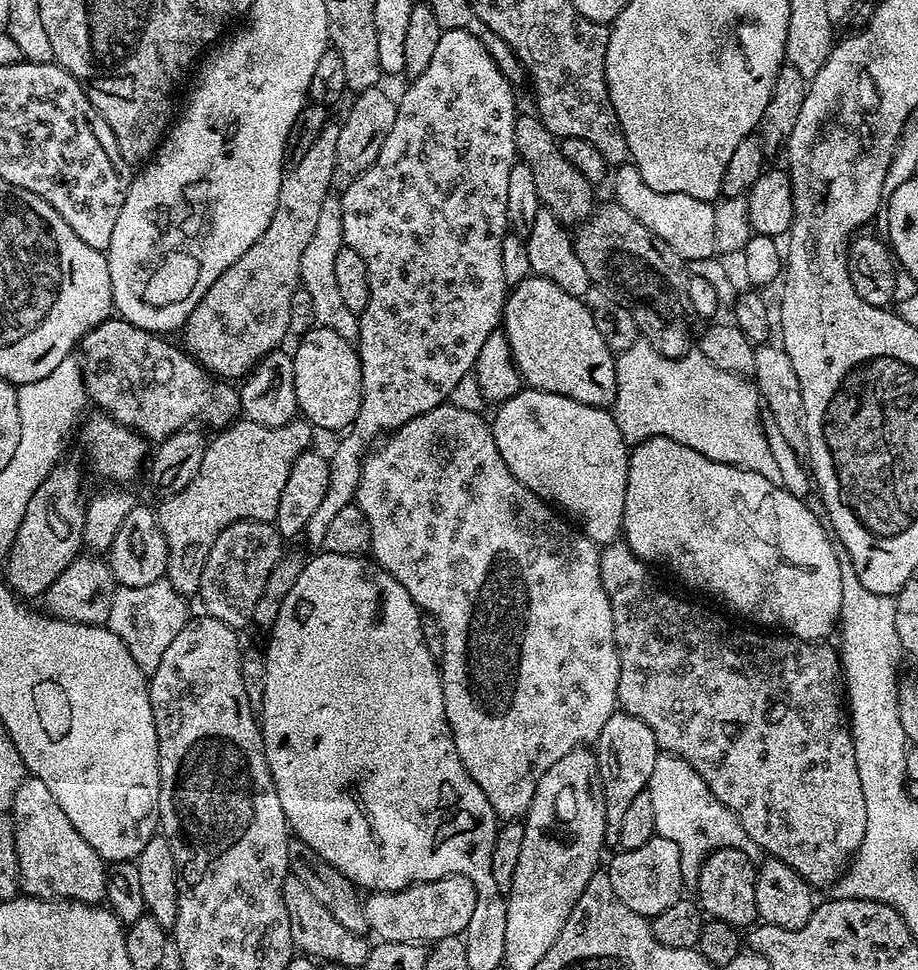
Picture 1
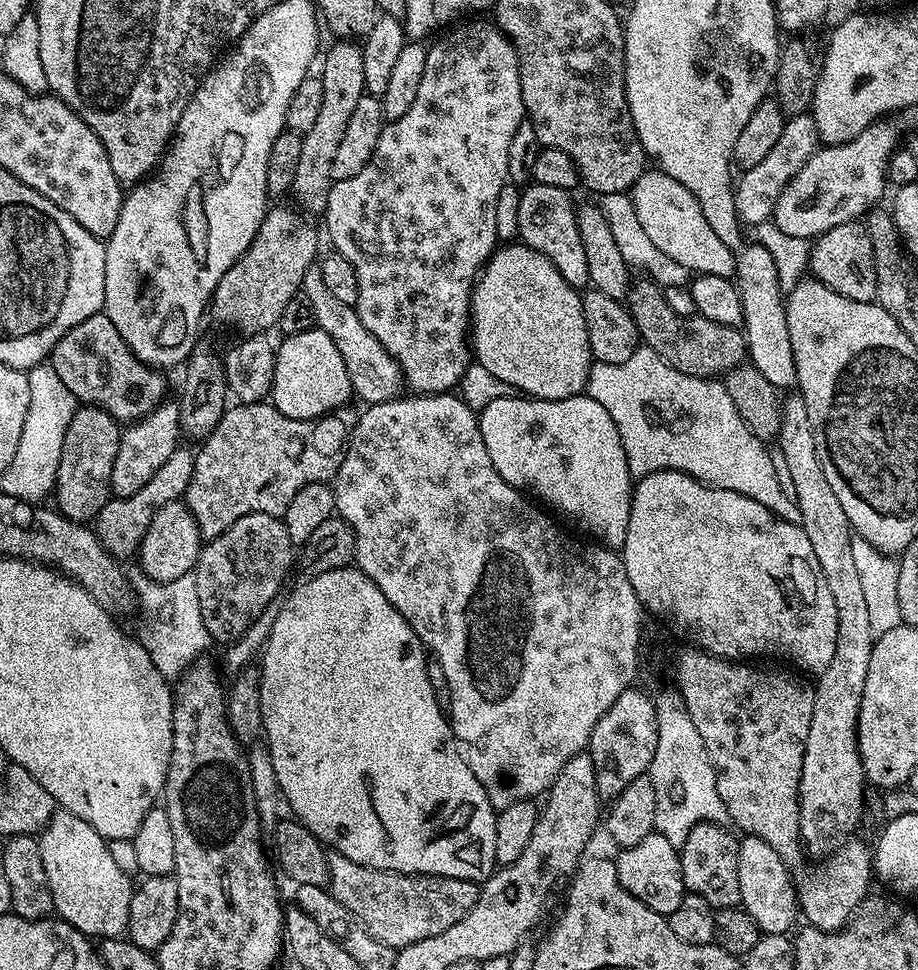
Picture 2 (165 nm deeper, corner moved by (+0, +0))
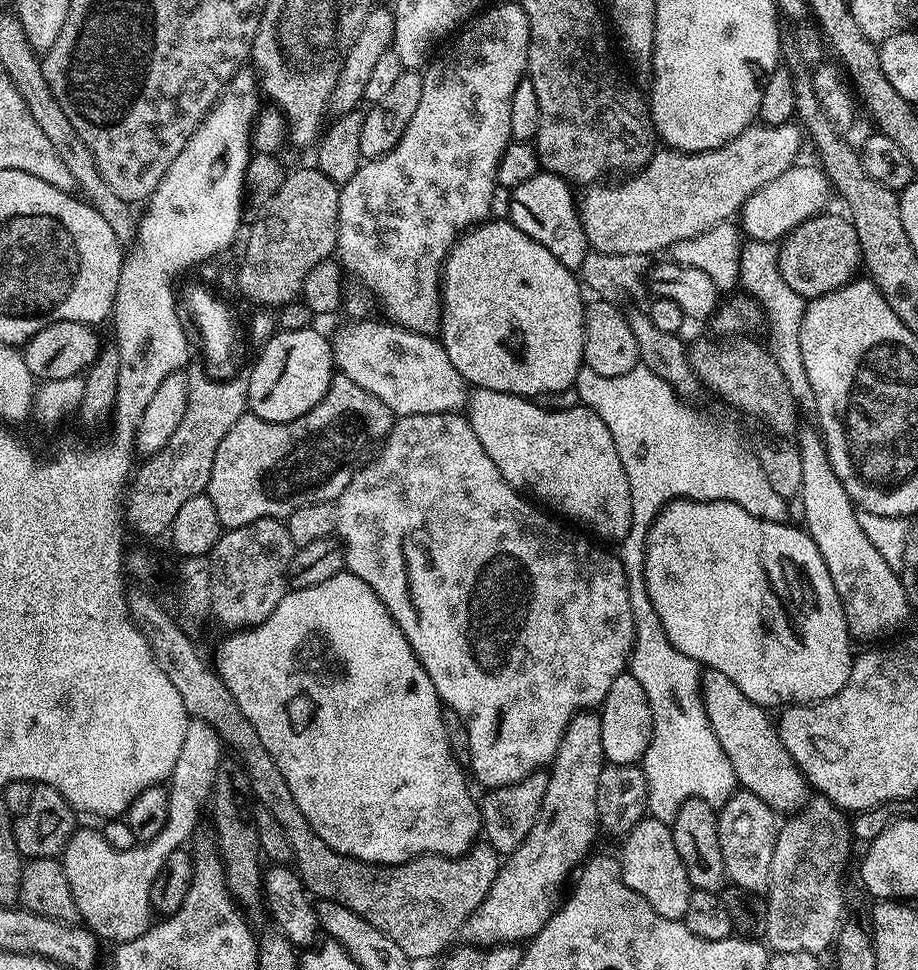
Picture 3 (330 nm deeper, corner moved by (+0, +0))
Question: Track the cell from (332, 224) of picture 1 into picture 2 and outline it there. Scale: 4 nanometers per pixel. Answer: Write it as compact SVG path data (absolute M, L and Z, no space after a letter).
M313 266L306 270L304 287L302 289L306 298L314 306L314 318L316 327L321 328L326 334L330 334L334 346L338 346L338 354L342 354L342 362L346 362L346 374L350 374L350 386L357 397L364 399L365 405L381 404L387 400L397 399L401 395L402 377L400 367L395 358L385 350L382 342L362 326L355 307L346 302L338 302L334 294L330 294L326 282L322 282L322 274L319 267Z

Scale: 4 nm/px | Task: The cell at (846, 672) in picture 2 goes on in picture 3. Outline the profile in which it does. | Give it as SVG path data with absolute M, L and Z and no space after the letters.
M816 794L809 799L808 803L800 809L799 812L789 815L788 820L779 825L776 841L774 842L774 858L770 858L770 882L768 883L768 891L766 899L768 901L768 909L766 910L766 930L763 939L766 941L767 947L773 953L778 952L815 952L824 954L824 951L833 947L836 934L840 931L840 925L845 919L844 916L844 867L848 864L848 855L852 852L852 844L854 845L854 837L850 827L850 820L847 815L836 805L829 802L827 797Z

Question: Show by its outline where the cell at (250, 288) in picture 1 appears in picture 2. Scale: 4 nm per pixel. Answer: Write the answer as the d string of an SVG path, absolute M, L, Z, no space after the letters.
M340 40L329 50L324 69L319 69L318 75L322 82L322 107L314 126L303 133L302 154L298 157L298 174L294 174L291 191L291 195L296 196L295 203L305 213L308 211L322 214L326 210L326 202L330 198L330 190L334 183L332 167L334 154L338 154L338 142L342 142L342 137L346 134L346 126L354 114L354 106L358 106L358 98L366 94L363 62L363 49L357 43Z

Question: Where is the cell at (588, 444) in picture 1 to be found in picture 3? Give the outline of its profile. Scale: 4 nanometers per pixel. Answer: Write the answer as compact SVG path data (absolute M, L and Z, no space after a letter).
M478 388L468 397L466 415L474 434L478 434L478 442L482 442L482 450L490 454L494 466L498 466L508 485L529 497L537 496L541 500L539 503L549 504L544 506L553 513L561 512L556 514L577 520L581 529L589 528L584 530L593 537L601 536L596 537L601 541L619 542L626 538L632 521L630 482L626 482L626 470L622 470L622 458L618 458L614 438L610 438L606 422L598 418L594 409L577 406L570 410L552 412L549 408L540 408L531 399L522 396Z

